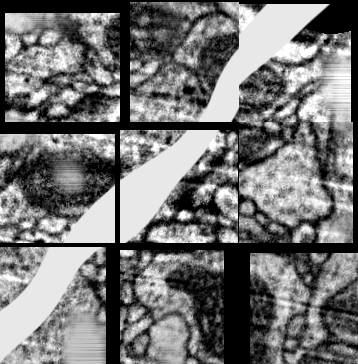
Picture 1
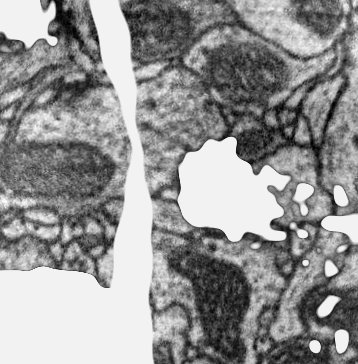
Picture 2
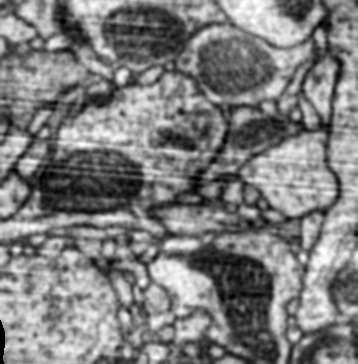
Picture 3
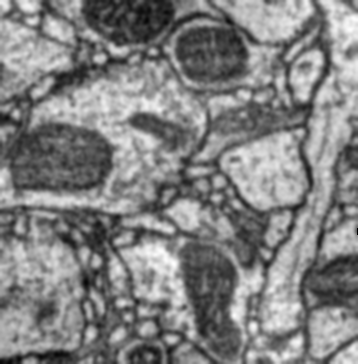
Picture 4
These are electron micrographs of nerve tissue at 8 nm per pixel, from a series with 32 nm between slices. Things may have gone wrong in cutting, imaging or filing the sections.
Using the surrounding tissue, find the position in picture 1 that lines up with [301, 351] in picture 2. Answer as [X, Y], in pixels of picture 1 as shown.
[334, 358]

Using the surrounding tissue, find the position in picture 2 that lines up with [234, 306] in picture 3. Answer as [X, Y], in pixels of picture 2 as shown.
[210, 309]

